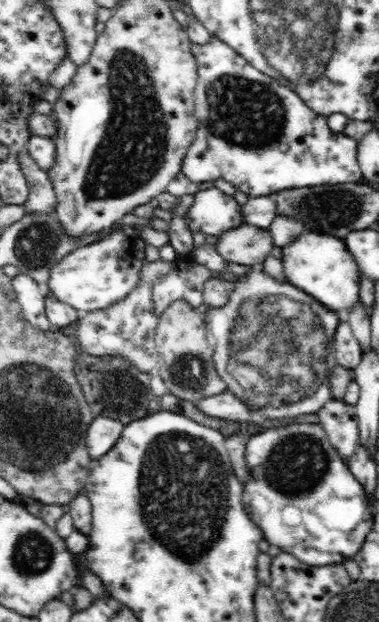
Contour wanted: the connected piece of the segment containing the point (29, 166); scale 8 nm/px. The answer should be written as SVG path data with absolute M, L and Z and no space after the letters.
M28 151L18 153L18 162L30 190L25 213L55 212L55 193L47 172L36 165Z

